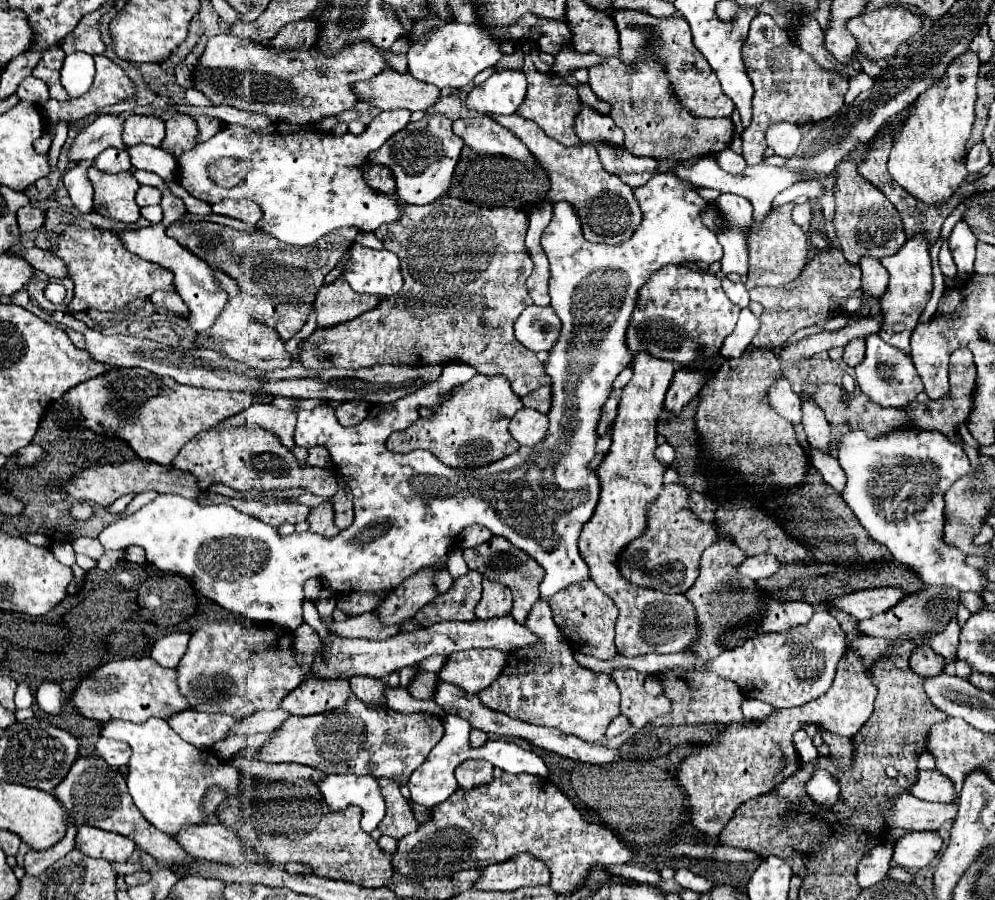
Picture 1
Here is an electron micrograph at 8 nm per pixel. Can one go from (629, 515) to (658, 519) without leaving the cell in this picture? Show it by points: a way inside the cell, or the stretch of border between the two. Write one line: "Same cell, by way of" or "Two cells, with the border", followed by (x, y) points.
Two cells, with the border (660, 492), (657, 501), (653, 502), (653, 505), (650, 505), (648, 509), (648, 529), (640, 538), (630, 543)

